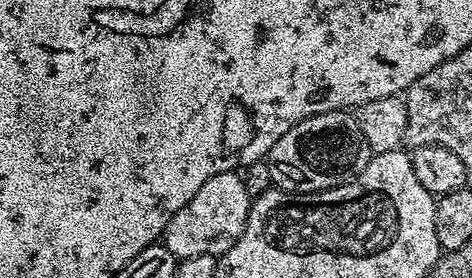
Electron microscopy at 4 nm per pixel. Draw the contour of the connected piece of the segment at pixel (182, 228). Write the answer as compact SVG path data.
M236 170L210 176L210 180L198 188L194 200L190 200L186 208L178 208L170 224L166 224L162 245L178 260L207 254L225 254L238 240L238 236L242 236L252 207L253 197L247 194L244 181Z

